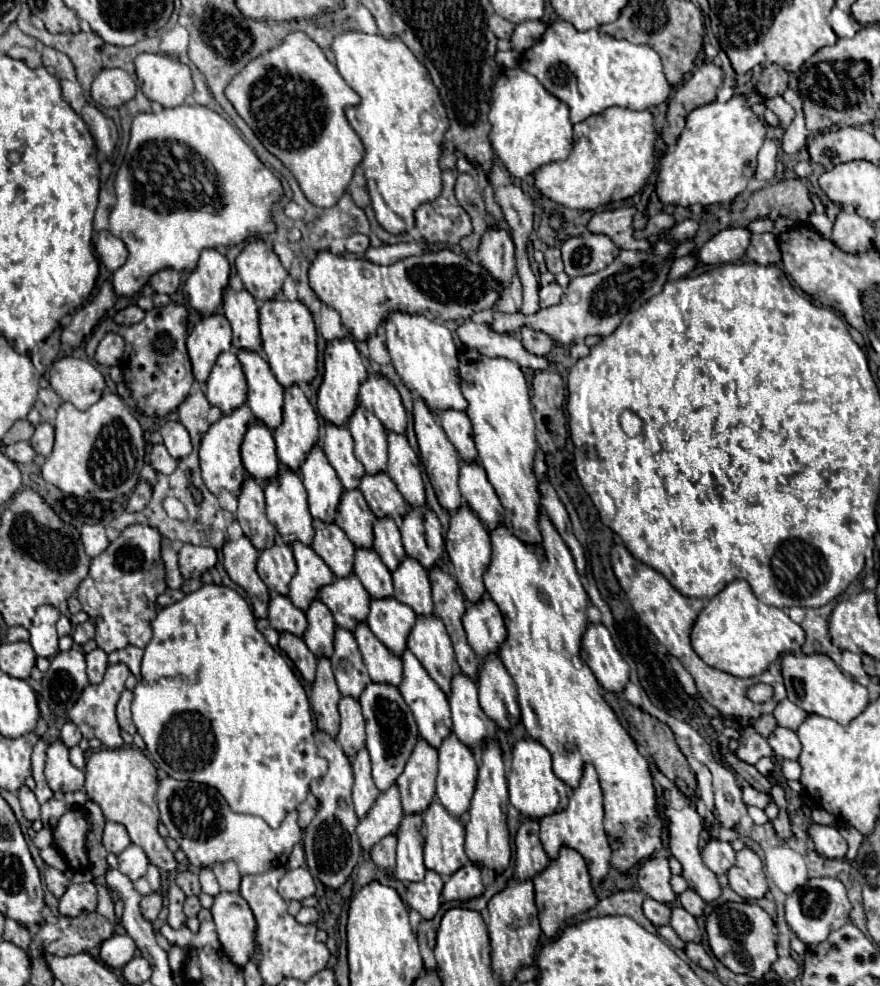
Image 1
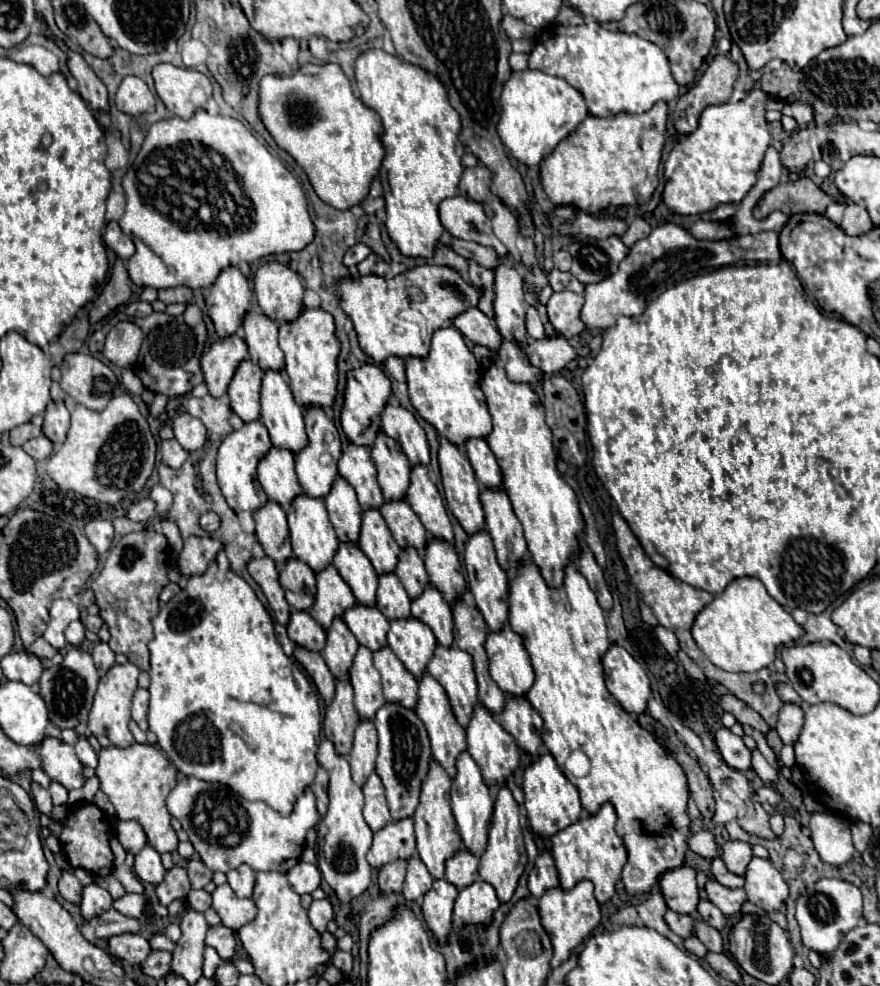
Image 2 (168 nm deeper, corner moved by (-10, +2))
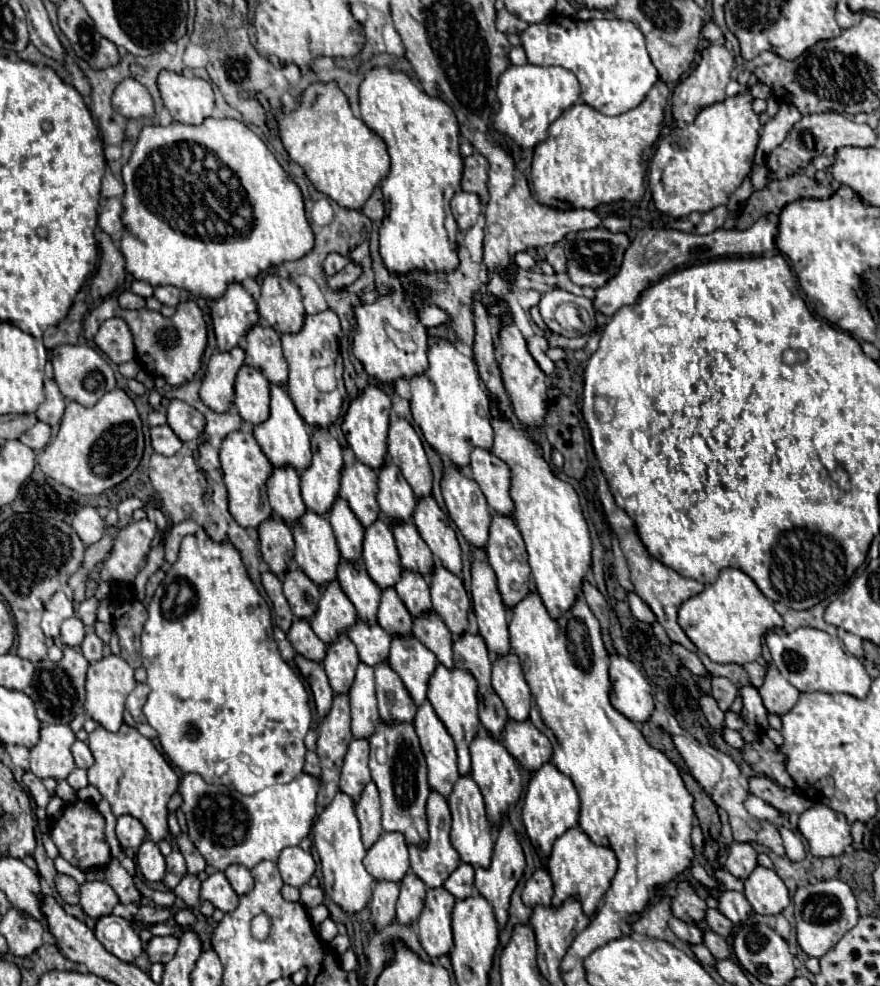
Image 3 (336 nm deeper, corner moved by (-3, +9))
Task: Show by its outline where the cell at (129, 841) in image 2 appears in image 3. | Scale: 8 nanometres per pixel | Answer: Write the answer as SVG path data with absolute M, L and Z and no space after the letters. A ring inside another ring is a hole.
M122 815L118 817L118 825L116 825L116 835L120 845L138 849L142 845L142 841L148 837L146 829L142 827L142 823L138 819L134 819L132 815Z

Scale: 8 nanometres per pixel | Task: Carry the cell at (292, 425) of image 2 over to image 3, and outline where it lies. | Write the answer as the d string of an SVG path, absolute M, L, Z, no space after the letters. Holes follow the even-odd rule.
M272 385L270 389L272 401L270 401L270 417L268 421L256 425L254 437L262 449L262 453L268 457L272 467L292 467L296 471L304 471L310 465L310 433L304 423L304 419L298 415L294 403L286 395L286 391L278 385Z

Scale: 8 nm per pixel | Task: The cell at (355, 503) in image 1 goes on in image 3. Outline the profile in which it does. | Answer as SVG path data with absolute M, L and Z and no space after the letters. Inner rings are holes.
M376 521L364 533L364 565L370 579L382 587L394 587L398 583L398 575L402 575L398 549L394 543L394 535L384 521Z

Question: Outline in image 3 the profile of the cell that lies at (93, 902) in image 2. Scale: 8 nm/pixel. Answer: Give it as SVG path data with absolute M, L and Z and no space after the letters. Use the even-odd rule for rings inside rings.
M86 881L80 887L80 905L84 913L94 919L110 915L116 903L118 895L106 881Z

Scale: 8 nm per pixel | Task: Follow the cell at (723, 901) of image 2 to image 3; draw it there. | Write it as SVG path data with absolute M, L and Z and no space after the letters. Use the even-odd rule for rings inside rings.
M724 891L718 897L718 911L724 913L734 925L742 925L748 921L752 907L746 897L738 891Z

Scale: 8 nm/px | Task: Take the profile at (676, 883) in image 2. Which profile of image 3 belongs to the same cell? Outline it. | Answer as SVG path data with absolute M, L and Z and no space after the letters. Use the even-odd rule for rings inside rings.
M688 883L678 885L678 895L672 899L672 913L684 923L698 925L706 917L706 901L700 899Z

